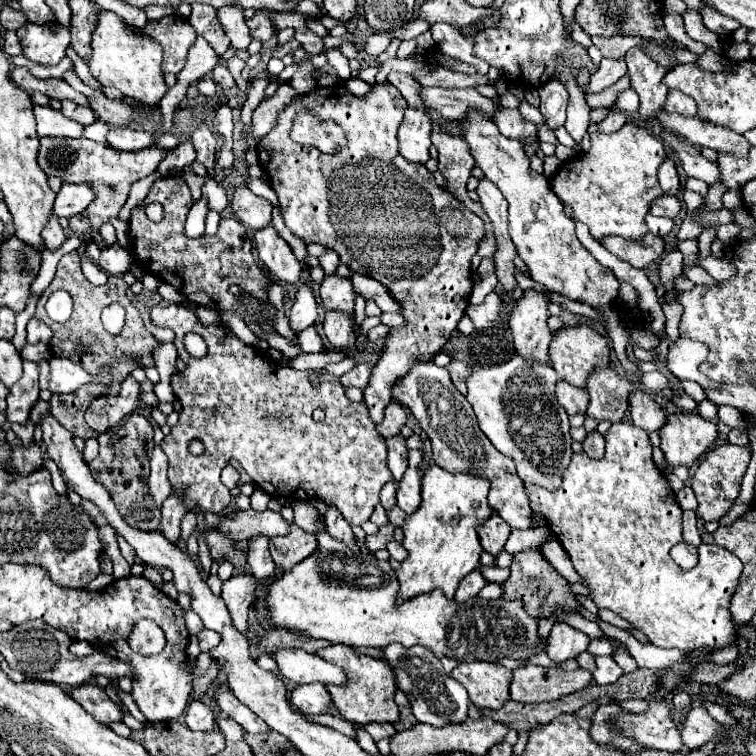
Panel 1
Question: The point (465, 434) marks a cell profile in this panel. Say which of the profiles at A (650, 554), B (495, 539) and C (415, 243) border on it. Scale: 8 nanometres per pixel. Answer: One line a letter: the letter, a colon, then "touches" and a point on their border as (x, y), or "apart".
A: touches (528, 498)
B: touches (503, 519)
C: touches (406, 373)

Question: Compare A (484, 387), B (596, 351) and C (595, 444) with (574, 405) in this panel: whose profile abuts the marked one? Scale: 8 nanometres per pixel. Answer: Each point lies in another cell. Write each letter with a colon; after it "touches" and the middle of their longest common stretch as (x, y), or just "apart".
A: touches (557, 400)
B: touches (572, 384)
C: apart

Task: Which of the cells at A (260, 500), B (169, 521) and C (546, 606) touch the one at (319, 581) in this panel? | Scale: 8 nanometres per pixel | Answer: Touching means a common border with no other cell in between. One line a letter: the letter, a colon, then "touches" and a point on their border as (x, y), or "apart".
A: apart
B: apart
C: touches (522, 606)

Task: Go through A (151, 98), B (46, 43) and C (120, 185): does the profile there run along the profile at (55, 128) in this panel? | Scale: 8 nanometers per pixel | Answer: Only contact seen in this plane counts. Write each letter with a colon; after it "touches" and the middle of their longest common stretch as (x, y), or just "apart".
A: apart
B: apart
C: touches (61, 137)

